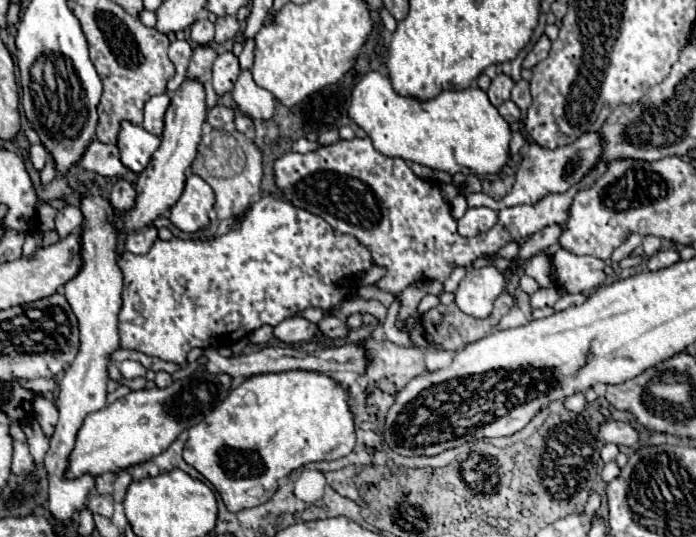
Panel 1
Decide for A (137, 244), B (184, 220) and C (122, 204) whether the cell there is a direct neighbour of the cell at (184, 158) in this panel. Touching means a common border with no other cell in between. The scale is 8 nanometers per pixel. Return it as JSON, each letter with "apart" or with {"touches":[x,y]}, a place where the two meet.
{"A":{"touches":[138,229]},"B":{"touches":[181,192]},"C":{"touches":[135,200]}}

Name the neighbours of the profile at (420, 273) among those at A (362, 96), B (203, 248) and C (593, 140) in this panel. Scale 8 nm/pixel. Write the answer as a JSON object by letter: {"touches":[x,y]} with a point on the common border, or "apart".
{"A":{"touches":[384,153]},"B":{"touches":[330,225]},"C":{"touches":[543,197]}}

